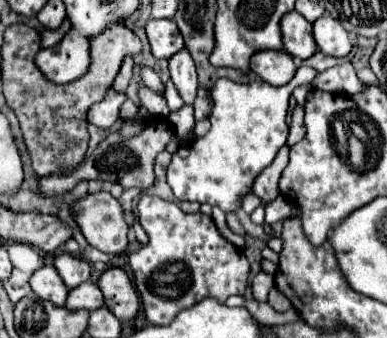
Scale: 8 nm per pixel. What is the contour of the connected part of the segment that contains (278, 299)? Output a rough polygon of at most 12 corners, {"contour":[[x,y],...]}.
{"contour":[[271,289],[267,303],[277,313],[291,309],[283,293]]}

